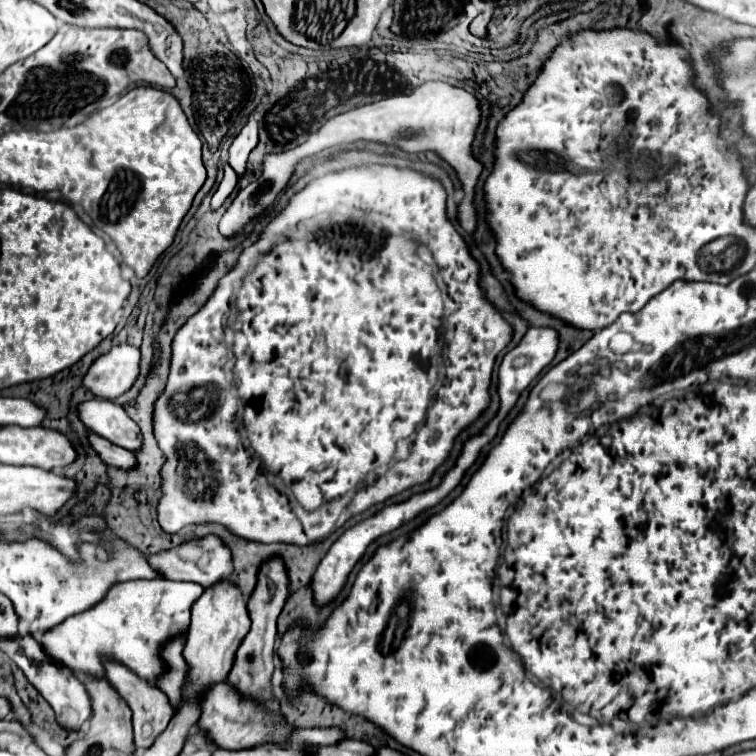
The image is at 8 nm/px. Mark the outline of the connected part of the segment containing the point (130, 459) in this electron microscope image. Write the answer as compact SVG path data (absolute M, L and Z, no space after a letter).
M90 435L90 443L94 447L94 451L102 457L102 461L110 467L118 467L118 469L130 469L130 465L134 465L134 453L102 439L100 435Z

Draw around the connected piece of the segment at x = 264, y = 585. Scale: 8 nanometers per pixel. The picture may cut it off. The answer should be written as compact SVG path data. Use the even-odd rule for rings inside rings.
M272 557L270 561L262 563L262 569L258 571L258 583L254 593L248 599L248 611L252 619L252 627L248 635L244 637L242 645L236 651L234 667L228 675L228 683L236 685L236 689L242 689L242 693L256 693L258 689L264 689L264 697L272 697L272 673L274 673L274 643L276 643L276 619L288 599L288 577L286 577L286 565L282 557Z

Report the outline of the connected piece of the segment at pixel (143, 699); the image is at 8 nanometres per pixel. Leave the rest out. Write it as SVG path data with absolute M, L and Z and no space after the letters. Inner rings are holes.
M104 659L104 677L110 681L110 685L118 691L118 695L128 703L130 711L132 711L132 725L134 725L134 743L138 749L148 749L154 739L166 729L166 725L170 723L174 709L168 703L168 697L156 689L152 683L148 685L146 679L138 677L136 673L132 673L128 667L122 667L122 663L114 661L114 659Z

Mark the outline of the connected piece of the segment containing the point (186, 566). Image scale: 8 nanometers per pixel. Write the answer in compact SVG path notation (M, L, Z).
M206 535L200 539L186 541L174 549L168 549L166 553L154 553L148 555L148 563L152 569L156 569L164 579L174 579L174 581L194 581L202 585L204 589L212 587L216 581L226 579L232 573L232 557L230 549L222 545L222 539L216 535Z

